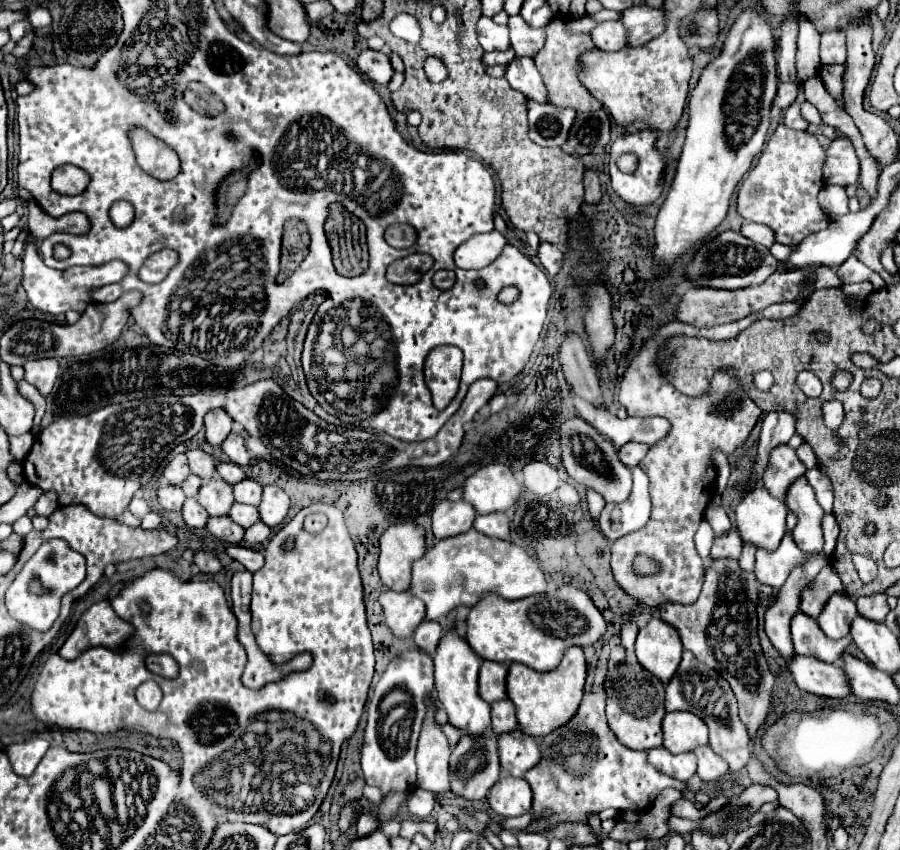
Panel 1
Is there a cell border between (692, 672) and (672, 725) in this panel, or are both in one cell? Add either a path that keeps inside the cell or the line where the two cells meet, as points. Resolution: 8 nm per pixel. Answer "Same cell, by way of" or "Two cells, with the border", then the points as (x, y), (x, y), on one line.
Two cells, with the border (667, 712), (690, 712), (700, 717), (700, 719), (702, 719), (702, 721), (704, 721), (704, 723), (706, 723), (706, 725), (708, 726), (709, 744)

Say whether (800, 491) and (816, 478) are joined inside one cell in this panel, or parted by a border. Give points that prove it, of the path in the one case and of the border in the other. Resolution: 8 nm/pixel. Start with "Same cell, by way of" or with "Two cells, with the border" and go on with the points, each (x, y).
Two cells, with the border (805, 476), (808, 480), (808, 483), (812, 486), (812, 489), (814, 490), (816, 501), (820, 504), (820, 507), (822, 507), (825, 514)

